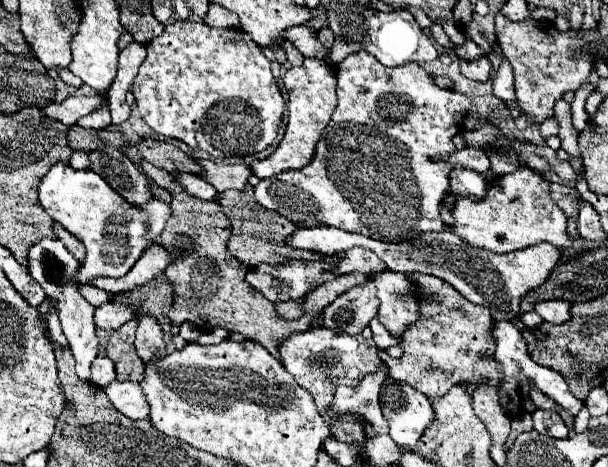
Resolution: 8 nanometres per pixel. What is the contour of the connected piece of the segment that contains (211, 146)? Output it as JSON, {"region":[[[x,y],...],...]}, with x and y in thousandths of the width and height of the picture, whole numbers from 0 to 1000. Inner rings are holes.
{"region":[[[291,43],[271,56],[268,73],[242,94],[242,124],[232,137],[215,197],[232,253],[265,291],[291,296],[350,338],[406,334],[436,321],[452,296],[465,253],[469,214],[449,167],[446,137],[429,103],[393,60],[350,60],[337,47]]]}

